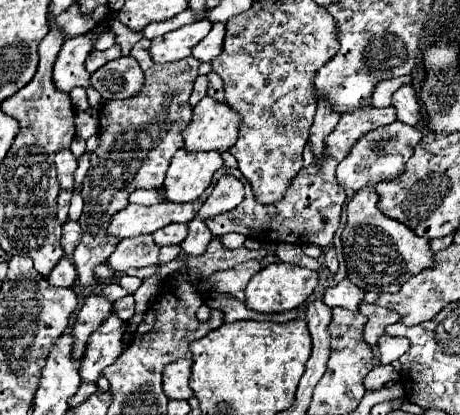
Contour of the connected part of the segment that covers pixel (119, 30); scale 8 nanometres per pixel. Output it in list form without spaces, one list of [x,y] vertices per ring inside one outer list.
[[[117,18],[111,20],[111,32],[115,34],[115,40],[117,40],[117,44],[121,46],[123,56],[129,56],[131,48],[133,48],[133,46],[143,38],[141,32],[133,32],[133,30],[129,30],[129,28],[123,26]]]

